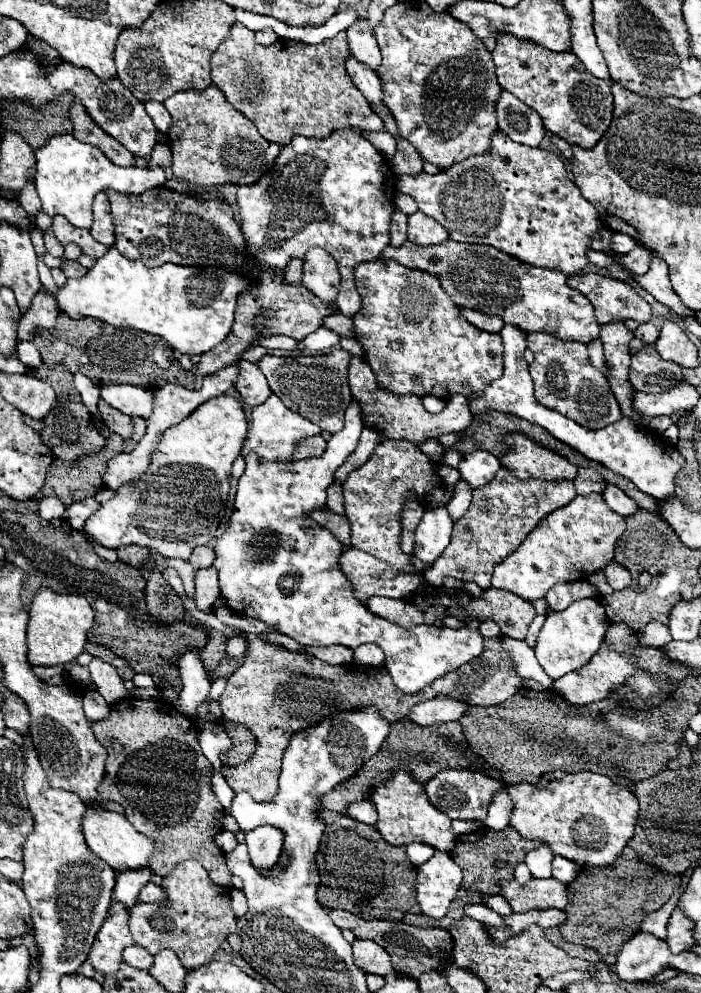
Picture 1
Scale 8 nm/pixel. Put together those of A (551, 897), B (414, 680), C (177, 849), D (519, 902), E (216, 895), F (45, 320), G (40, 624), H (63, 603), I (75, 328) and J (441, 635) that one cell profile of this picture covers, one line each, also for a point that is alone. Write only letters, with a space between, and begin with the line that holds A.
A D
B J
C
E
F
G H
I

